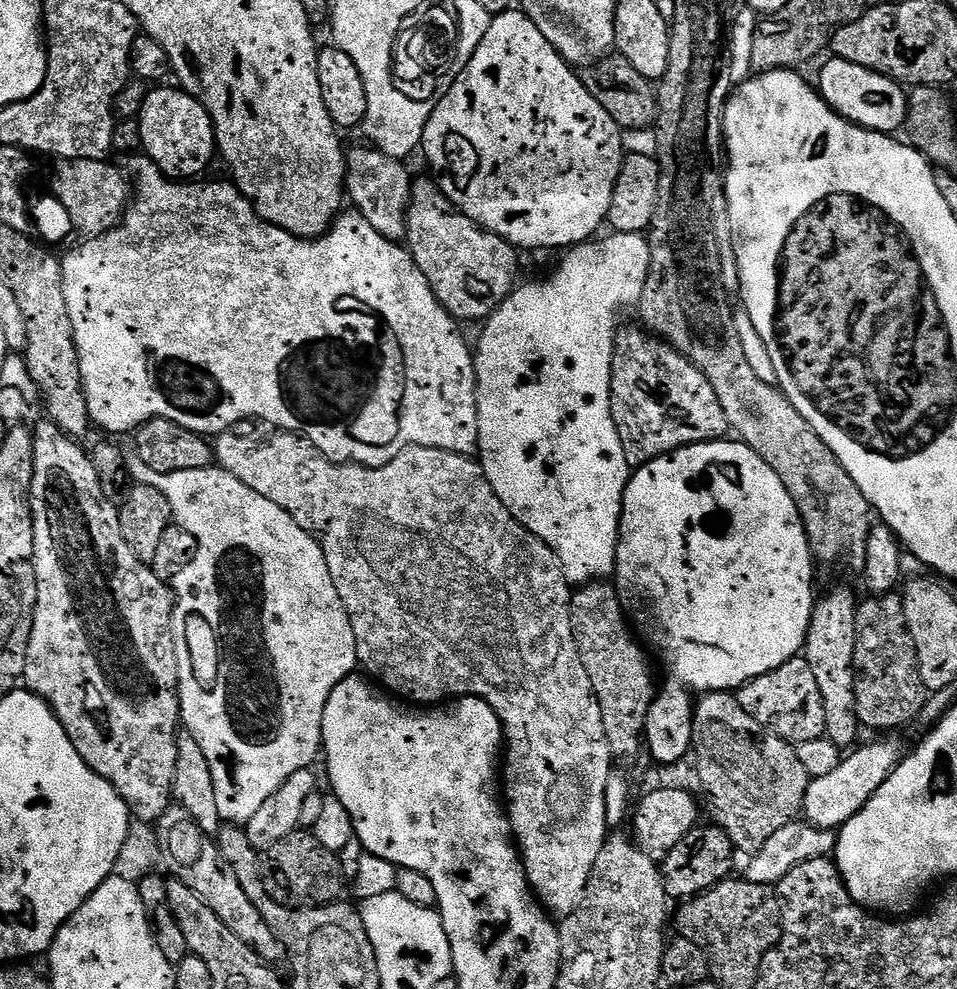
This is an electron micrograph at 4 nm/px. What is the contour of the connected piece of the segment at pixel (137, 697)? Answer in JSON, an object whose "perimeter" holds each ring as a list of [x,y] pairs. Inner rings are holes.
{"perimeter":[[[44,418],[37,428],[31,429],[32,433],[32,481],[28,491],[28,502],[32,505],[32,525],[34,526],[34,554],[32,565],[36,575],[36,605],[34,606],[34,618],[30,630],[30,646],[26,646],[26,666],[22,677],[27,691],[42,697],[52,707],[52,713],[58,718],[58,722],[66,730],[70,742],[74,742],[74,750],[82,754],[82,762],[94,770],[126,802],[129,813],[136,816],[142,823],[148,826],[155,825],[157,820],[173,803],[172,783],[174,782],[174,762],[178,762],[178,746],[176,738],[182,728],[180,719],[180,687],[178,686],[178,658],[174,654],[174,638],[172,637],[172,611],[176,605],[176,598],[172,595],[171,587],[165,581],[154,574],[151,567],[145,561],[138,559],[134,550],[126,546],[126,538],[122,538],[122,526],[120,525],[120,510],[117,501],[106,498],[102,492],[102,483],[99,482],[98,471],[87,451],[79,448],[77,441],[68,436],[57,424]],[[88,684],[96,695],[98,703],[104,707],[104,716],[108,719],[108,736],[100,729],[98,721],[92,717],[88,709]]]}

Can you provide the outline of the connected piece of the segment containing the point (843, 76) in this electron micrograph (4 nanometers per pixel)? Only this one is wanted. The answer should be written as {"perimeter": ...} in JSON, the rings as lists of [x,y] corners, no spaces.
{"perimeter":[[[829,59],[829,64],[820,72],[818,91],[839,116],[845,116],[852,124],[869,128],[871,132],[896,134],[905,127],[908,112],[908,96],[905,89],[888,76],[854,66],[845,60]]]}

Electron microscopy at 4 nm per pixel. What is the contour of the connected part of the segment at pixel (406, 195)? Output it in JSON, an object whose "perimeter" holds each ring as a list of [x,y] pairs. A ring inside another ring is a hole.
{"perimeter":[[[375,147],[356,148],[347,153],[346,163],[348,172],[344,175],[346,196],[354,203],[355,211],[360,212],[378,234],[387,240],[400,242],[405,239],[404,217],[408,211],[408,200],[412,197],[413,177],[408,177],[408,172],[401,161],[393,156],[382,154]]]}

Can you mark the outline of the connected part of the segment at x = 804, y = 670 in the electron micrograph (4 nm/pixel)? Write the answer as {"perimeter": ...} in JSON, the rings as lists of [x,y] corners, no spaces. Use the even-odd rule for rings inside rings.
{"perimeter":[[[803,655],[795,656],[790,662],[778,666],[778,670],[770,670],[770,674],[762,674],[751,680],[735,693],[736,701],[758,722],[761,729],[774,733],[778,738],[787,740],[795,746],[802,742],[810,742],[814,738],[824,736],[826,730],[826,710],[822,706],[822,690],[818,690],[818,682],[814,679],[814,670],[804,661]]]}

